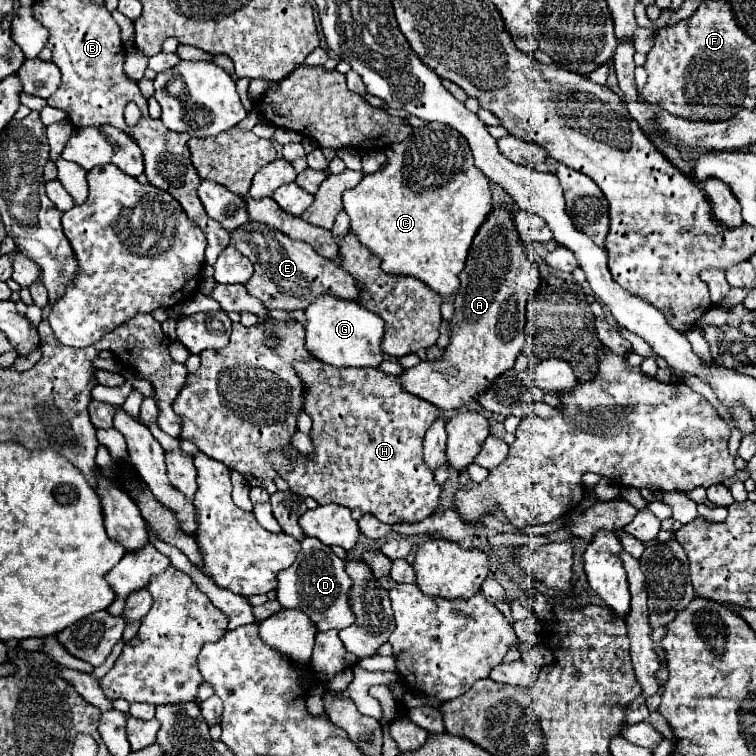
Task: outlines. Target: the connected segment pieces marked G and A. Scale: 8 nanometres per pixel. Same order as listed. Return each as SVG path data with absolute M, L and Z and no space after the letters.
M321 295L311 307L307 307L305 315L305 347L311 357L333 367L379 367L385 359L381 351L383 319L369 309L359 307L357 301Z
M507 209L491 211L491 215L479 227L479 233L473 239L467 263L459 273L461 283L453 299L455 313L453 313L453 319L449 321L449 345L445 347L441 359L423 361L411 369L405 369L403 375L399 377L403 383L403 389L437 405L443 411L461 409L467 403L471 403L499 375L503 375L507 369L513 367L515 357L525 347L525 307L531 293L539 287L539 271L523 253L515 223L511 223L513 221L511 215L513 213Z

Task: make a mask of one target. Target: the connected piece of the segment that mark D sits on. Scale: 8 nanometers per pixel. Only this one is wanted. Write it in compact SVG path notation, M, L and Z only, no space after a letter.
M305 537L295 563L277 575L277 601L283 608L303 611L319 631L345 629L355 621L349 607L351 585L353 581L345 573L345 559L339 559L319 539Z

